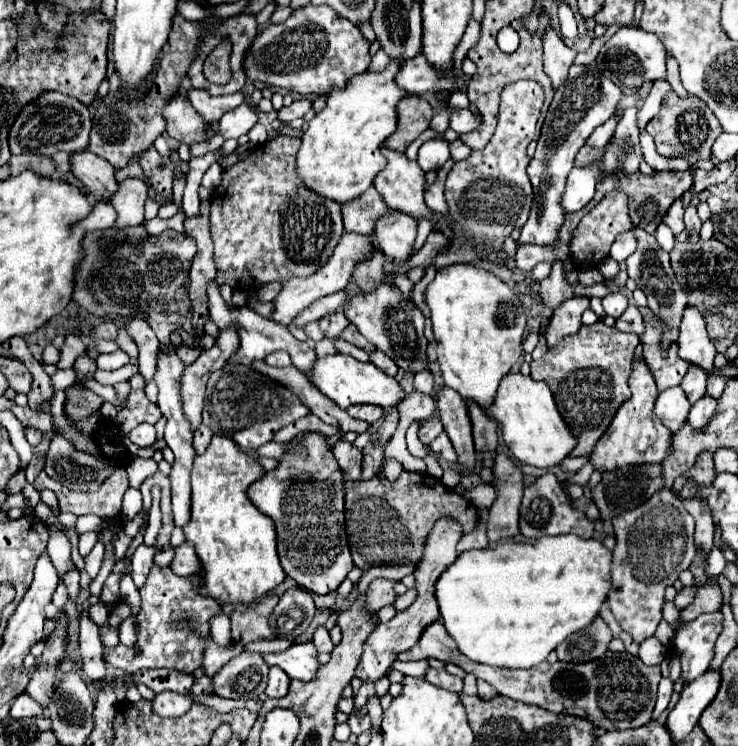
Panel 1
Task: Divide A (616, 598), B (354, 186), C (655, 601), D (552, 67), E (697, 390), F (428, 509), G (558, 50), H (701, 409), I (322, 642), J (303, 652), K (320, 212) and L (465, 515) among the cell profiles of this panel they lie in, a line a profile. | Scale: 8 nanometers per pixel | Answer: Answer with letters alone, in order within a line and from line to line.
A C
B
D G
E
F L
H
I
J
K

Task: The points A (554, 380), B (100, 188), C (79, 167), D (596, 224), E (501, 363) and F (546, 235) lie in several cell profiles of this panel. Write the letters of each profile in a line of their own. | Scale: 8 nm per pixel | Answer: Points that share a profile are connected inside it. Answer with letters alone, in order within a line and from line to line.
A
B C
D
E
F

